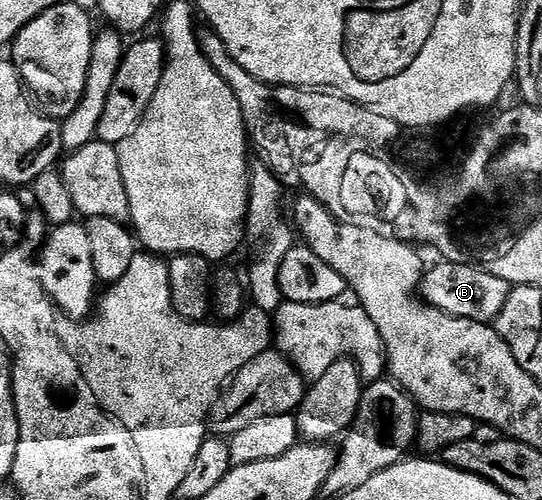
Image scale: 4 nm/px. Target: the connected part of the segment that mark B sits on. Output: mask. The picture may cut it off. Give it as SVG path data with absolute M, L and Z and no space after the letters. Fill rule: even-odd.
M440 260L437 263L433 270L431 267L425 273L424 281L418 287L423 301L450 316L458 316L475 322L495 323L496 317L500 315L508 300L510 283L480 269L475 264L459 266L457 262L447 260Z

